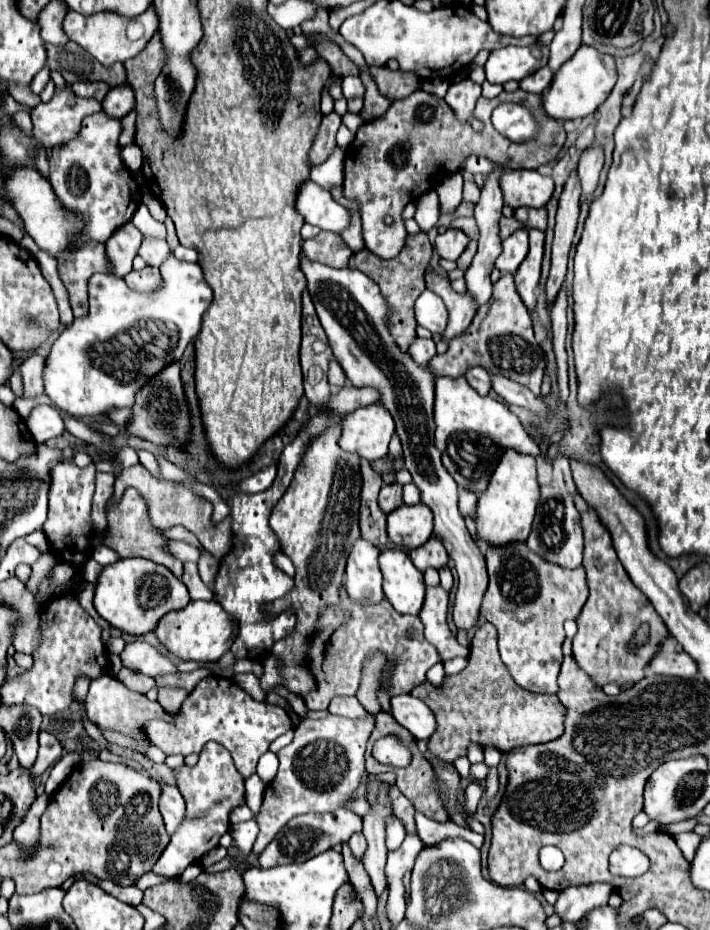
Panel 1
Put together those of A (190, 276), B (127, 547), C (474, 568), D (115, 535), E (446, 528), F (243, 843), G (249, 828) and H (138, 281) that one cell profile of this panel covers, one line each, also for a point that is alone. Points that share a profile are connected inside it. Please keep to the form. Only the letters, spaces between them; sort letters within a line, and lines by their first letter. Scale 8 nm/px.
A
B D
C E
F G
H

